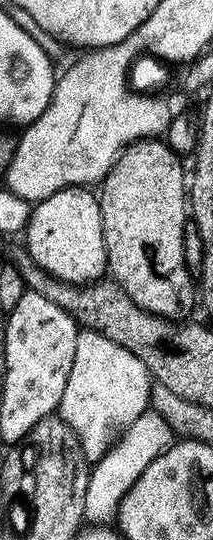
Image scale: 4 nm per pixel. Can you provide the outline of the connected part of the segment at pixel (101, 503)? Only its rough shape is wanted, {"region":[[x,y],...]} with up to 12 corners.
{"region":[[146,409],[90,468],[85,515],[106,524],[162,451],[176,442]]}

